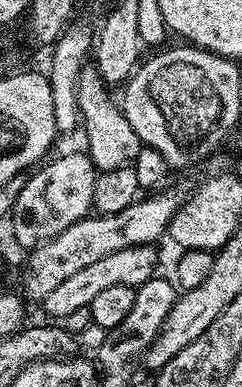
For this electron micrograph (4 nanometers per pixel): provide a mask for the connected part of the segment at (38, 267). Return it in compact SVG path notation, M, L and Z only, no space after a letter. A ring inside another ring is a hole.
M166 190L159 198L150 197L154 196L143 197L124 208L124 212L81 218L76 224L72 224L72 228L64 228L60 236L29 251L26 275L22 278L22 286L27 294L25 297L30 297L34 304L41 303L42 298L52 292L52 288L57 288L63 280L68 280L68 276L74 275L79 268L93 264L95 260L112 252L120 252L120 248L157 243L157 238L169 231L172 216L176 216L176 212L182 207L184 194L178 190Z

